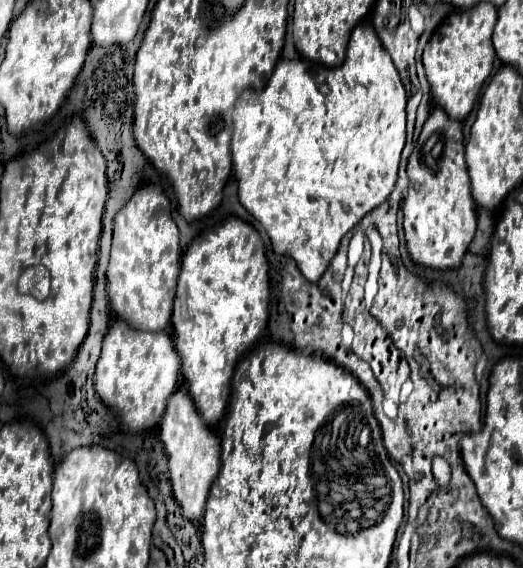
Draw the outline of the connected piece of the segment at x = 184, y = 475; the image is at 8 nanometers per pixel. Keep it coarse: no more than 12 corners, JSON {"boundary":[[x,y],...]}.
{"boundary":[[178,389],[160,423],[172,495],[202,519],[220,439]]}

